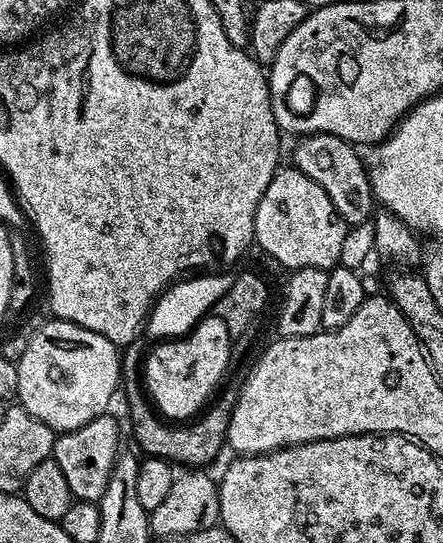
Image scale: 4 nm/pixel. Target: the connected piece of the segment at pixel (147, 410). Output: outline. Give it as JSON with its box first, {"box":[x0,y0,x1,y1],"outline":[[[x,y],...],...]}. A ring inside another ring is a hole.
{"box":[124,370,239,469],"outline":[[[127,370],[124,375],[124,391],[126,387],[126,403],[130,406],[130,423],[134,426],[135,441],[146,450],[147,456],[168,459],[171,464],[181,465],[186,469],[205,468],[205,463],[212,462],[221,453],[222,447],[224,451],[227,446],[226,434],[239,388],[237,382],[228,383],[221,388],[222,396],[220,391],[217,398],[205,408],[204,413],[197,416],[196,421],[187,422],[185,425],[171,425],[156,410],[149,394],[144,390],[139,372],[137,375],[136,372]]]}

